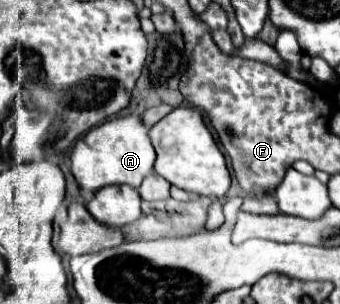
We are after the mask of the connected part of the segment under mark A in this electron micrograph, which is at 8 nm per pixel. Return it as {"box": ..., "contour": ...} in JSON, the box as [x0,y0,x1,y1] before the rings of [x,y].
{"box":[71,115,155,191],"contour":[[[141,115],[115,117],[93,129],[89,129],[73,147],[71,171],[81,189],[99,191],[107,185],[131,185],[139,187],[141,181],[153,171],[155,149],[149,139],[149,129],[141,121]]]}

